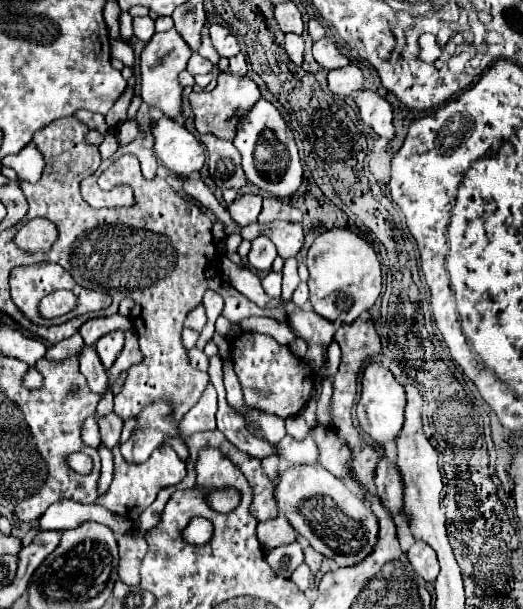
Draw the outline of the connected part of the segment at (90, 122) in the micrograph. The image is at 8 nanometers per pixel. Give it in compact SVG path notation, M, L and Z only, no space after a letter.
M79 110L79 114L75 112L73 114L79 122L83 122L85 126L89 126L91 130L99 130L101 134L111 134L111 126L107 126L105 118L101 114L93 114L93 112L85 112L85 110Z

